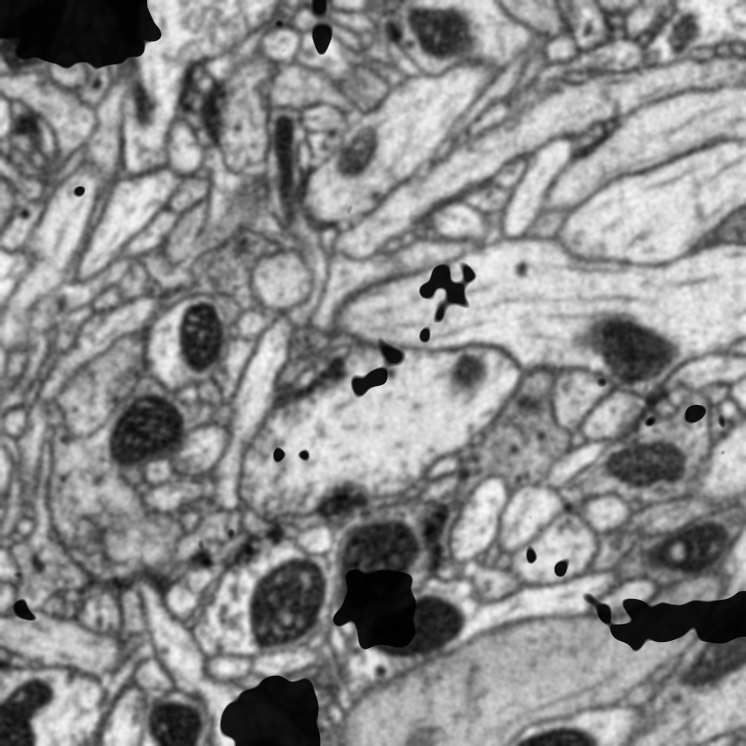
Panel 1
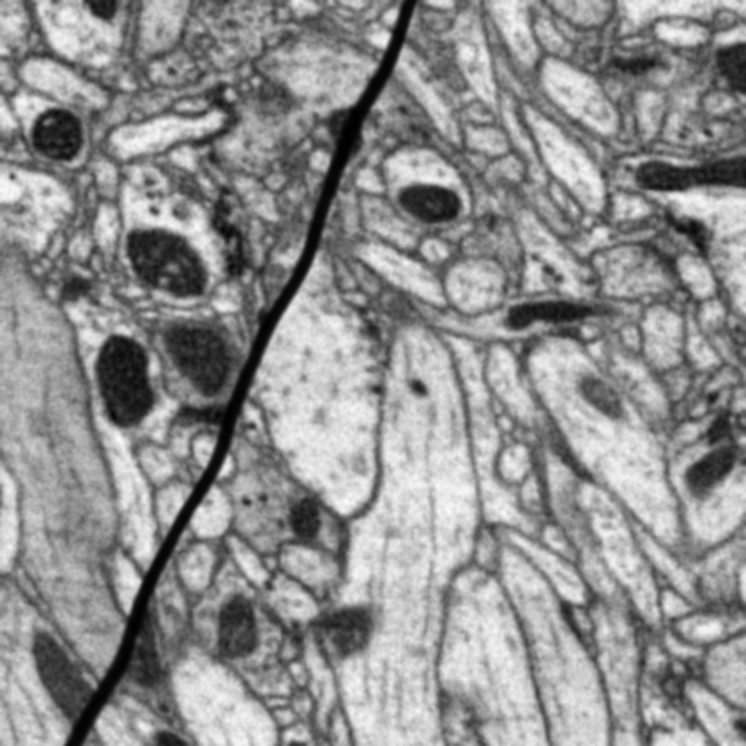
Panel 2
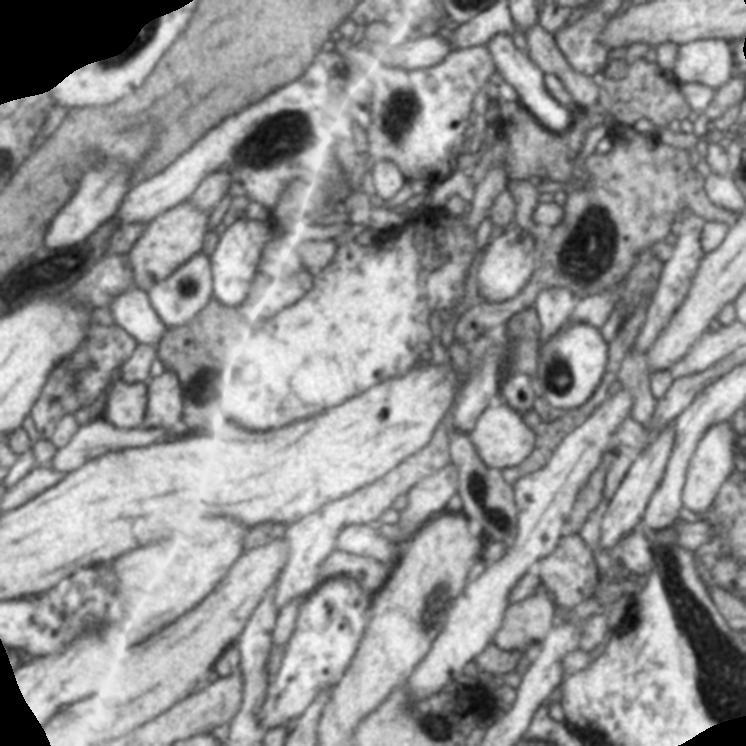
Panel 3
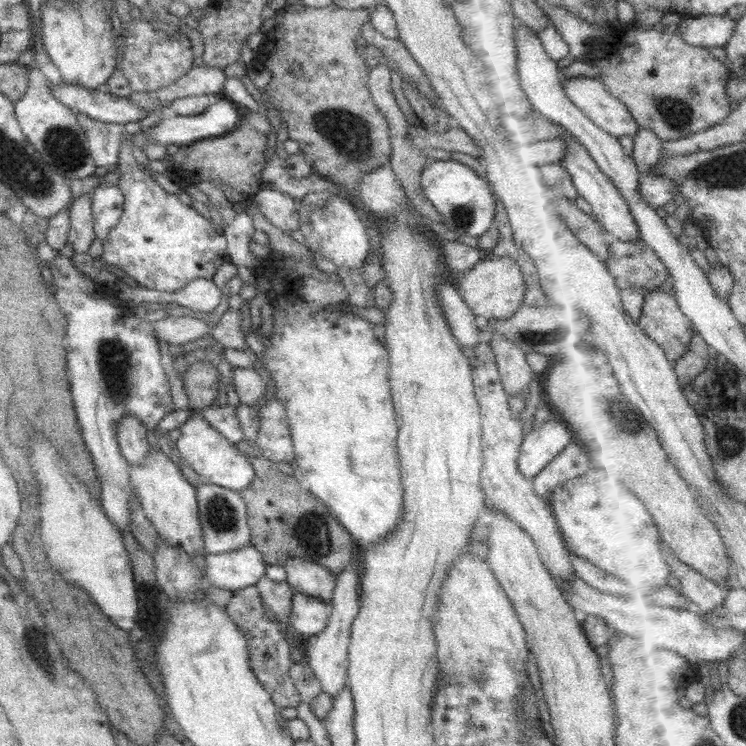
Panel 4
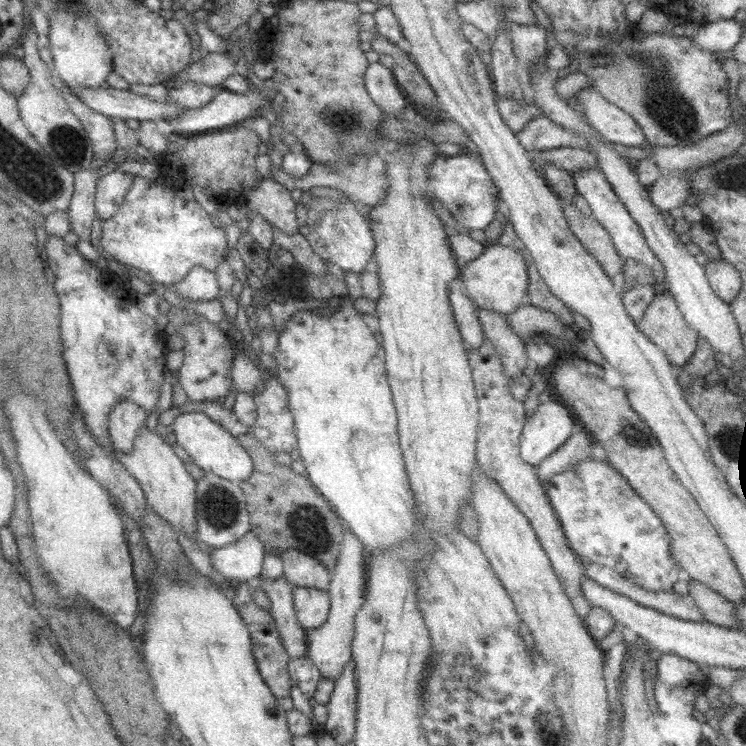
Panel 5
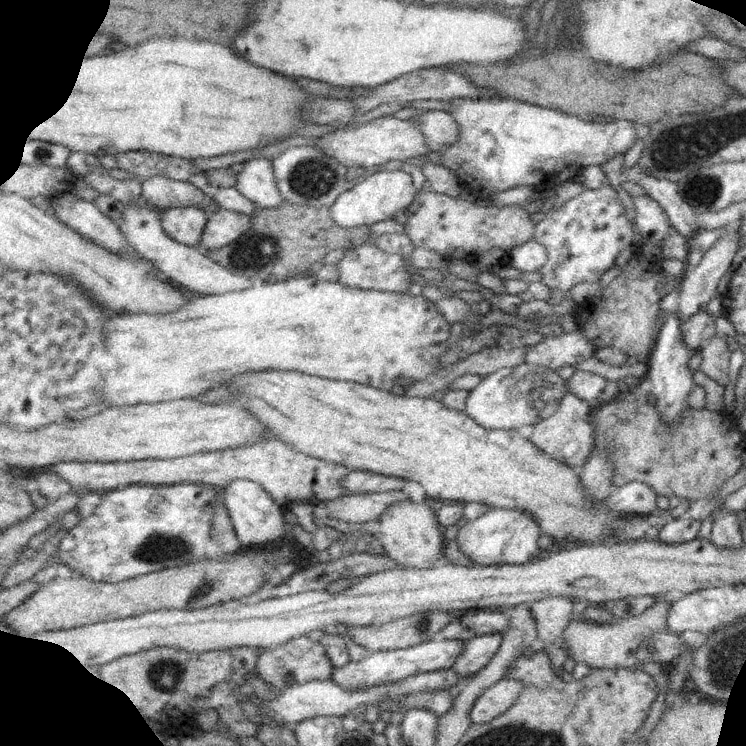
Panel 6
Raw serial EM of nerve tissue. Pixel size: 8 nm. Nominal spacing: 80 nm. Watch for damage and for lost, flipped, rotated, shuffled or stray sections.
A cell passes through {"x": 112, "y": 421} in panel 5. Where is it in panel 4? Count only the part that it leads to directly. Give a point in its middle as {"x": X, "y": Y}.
{"x": 132, "y": 443}

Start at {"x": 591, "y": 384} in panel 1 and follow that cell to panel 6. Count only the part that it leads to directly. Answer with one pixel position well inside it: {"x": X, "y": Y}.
{"x": 225, "y": 226}

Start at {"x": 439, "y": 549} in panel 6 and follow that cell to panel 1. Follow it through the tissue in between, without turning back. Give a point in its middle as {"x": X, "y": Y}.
{"x": 281, "y": 282}

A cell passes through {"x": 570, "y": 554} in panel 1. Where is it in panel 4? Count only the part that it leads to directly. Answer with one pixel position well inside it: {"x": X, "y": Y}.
{"x": 169, "y": 502}

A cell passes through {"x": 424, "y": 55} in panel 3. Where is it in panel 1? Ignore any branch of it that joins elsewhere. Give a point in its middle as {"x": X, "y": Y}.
{"x": 293, "y": 661}

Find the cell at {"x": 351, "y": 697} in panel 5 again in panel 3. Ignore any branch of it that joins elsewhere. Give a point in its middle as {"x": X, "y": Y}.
{"x": 37, "y": 480}

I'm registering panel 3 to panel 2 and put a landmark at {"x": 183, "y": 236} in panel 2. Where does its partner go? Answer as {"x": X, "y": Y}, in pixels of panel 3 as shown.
{"x": 430, "y": 127}

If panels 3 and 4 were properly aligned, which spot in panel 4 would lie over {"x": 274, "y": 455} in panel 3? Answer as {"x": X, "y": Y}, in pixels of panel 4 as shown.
{"x": 418, "y": 508}

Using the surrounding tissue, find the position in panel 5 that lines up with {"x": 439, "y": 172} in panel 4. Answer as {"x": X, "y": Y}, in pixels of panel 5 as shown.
{"x": 437, "y": 165}

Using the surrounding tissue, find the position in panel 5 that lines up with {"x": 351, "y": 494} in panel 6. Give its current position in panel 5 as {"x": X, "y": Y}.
{"x": 492, "y": 344}

